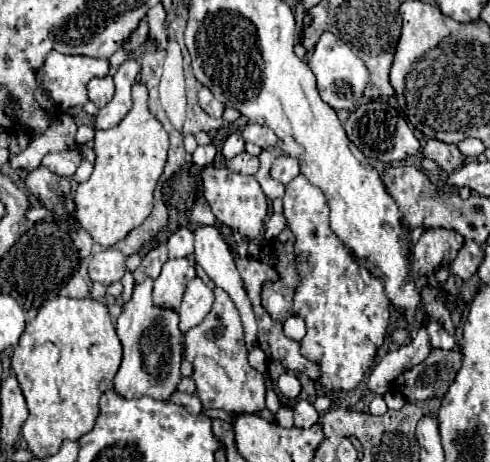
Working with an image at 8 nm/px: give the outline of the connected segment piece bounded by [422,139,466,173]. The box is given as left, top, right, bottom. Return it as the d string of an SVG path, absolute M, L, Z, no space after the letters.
M428 139L428 143L426 143L422 153L424 153L424 157L436 161L448 173L458 169L466 159L456 145L448 145L448 143L438 141L438 139Z

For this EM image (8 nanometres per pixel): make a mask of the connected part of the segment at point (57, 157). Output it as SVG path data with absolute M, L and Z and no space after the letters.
M60 151L60 153L48 153L42 159L42 165L50 171L56 171L62 177L72 177L78 169L82 157L78 151Z

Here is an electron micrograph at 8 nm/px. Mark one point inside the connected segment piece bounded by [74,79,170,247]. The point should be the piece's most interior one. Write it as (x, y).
(130, 157)

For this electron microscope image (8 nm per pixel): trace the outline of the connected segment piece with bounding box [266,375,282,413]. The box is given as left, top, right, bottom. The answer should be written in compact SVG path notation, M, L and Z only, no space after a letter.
M266 375L266 407L272 411L272 413L276 413L282 405L280 405L280 399L278 399L278 395L276 395L276 391L274 391L274 385L272 385L272 381L270 381L270 377Z

